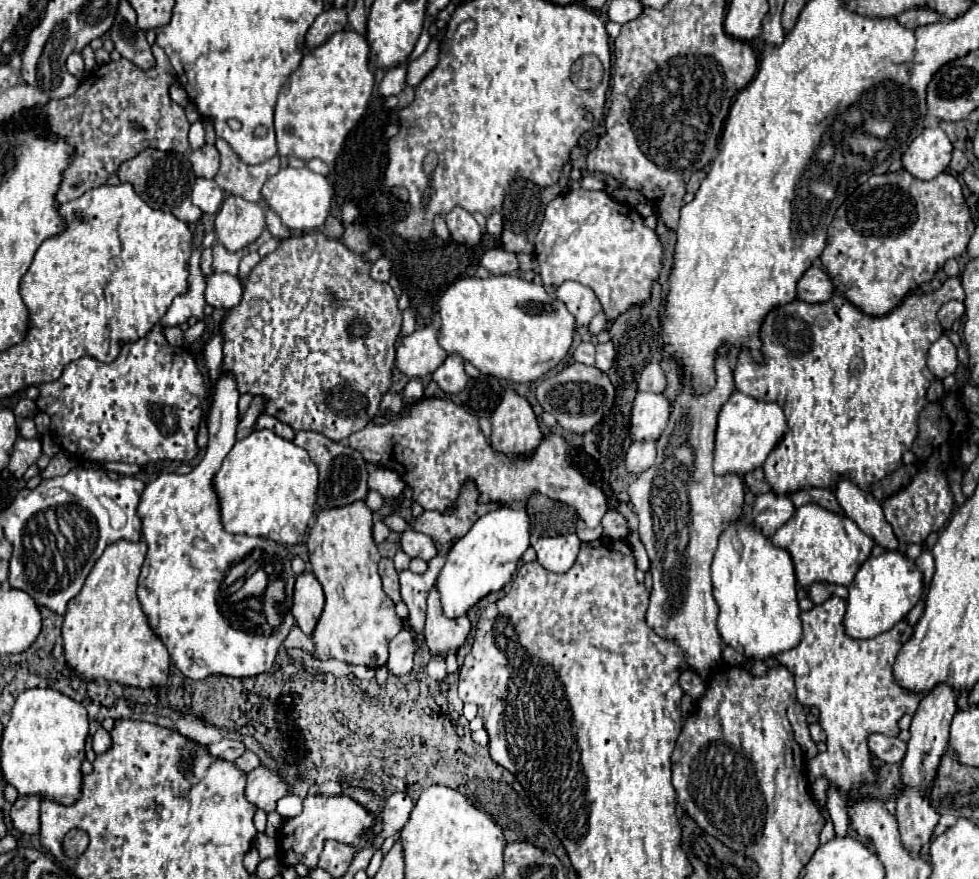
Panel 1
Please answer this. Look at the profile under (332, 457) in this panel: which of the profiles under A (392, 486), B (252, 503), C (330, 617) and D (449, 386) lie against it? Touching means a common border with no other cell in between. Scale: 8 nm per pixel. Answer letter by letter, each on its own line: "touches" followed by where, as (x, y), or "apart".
A: touches (367, 475)
B: touches (316, 468)
C: touches (340, 506)
D: apart

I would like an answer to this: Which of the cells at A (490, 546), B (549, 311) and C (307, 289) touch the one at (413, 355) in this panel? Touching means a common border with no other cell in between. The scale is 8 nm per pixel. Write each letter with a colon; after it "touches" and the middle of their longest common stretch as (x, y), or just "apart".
A: apart
B: touches (440, 344)
C: touches (395, 353)

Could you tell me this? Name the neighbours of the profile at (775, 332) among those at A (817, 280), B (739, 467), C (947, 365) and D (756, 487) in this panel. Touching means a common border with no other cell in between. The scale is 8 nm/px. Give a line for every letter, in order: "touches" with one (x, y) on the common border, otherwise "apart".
A: touches (814, 303)
B: touches (782, 412)
C: touches (927, 354)
D: touches (764, 478)

